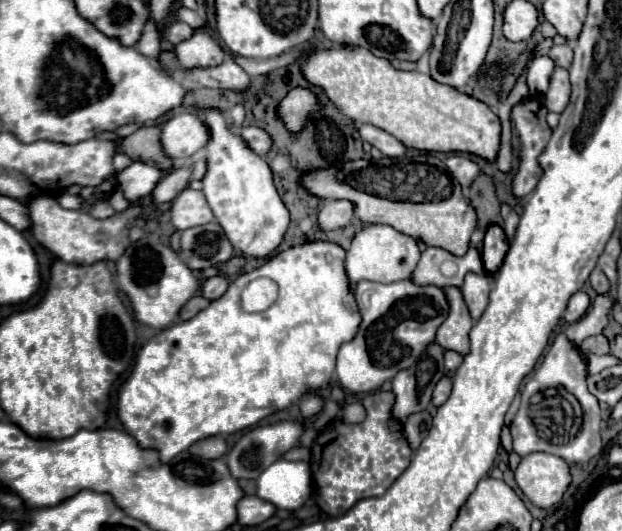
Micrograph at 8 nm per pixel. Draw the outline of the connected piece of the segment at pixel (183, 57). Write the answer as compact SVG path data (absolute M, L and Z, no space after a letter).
M195 28L193 36L175 46L175 54L183 68L193 66L217 66L223 62L225 52L217 40L203 28Z

